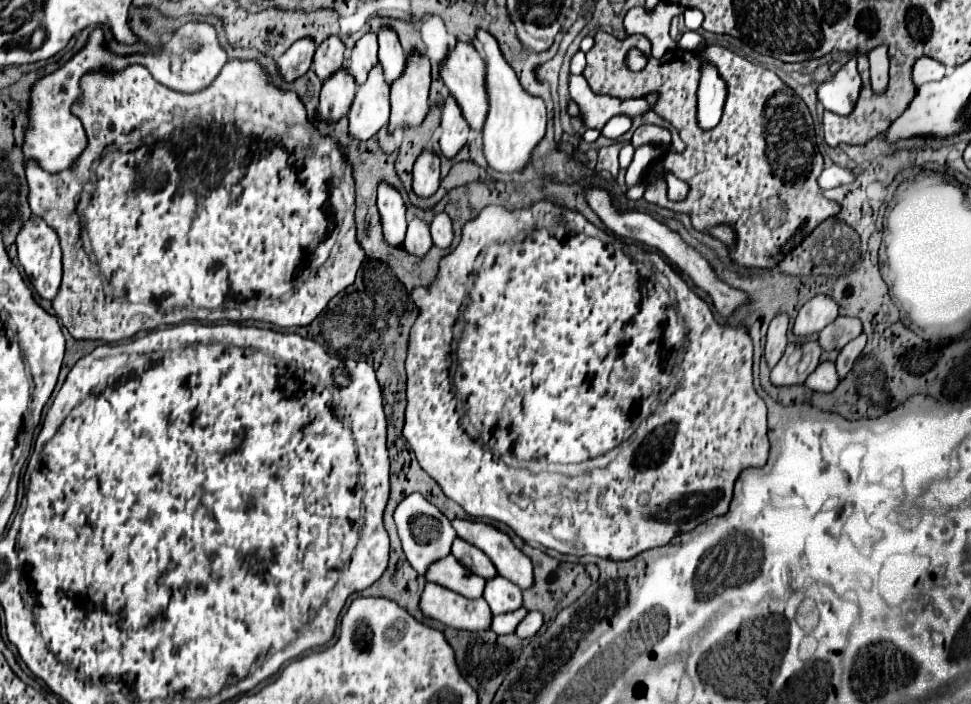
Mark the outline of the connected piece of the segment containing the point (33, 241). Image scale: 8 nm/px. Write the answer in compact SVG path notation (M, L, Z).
M30 217L22 223L18 235L16 235L16 247L18 247L18 259L34 285L34 289L40 293L40 297L52 301L54 295L58 293L60 281L62 281L62 251L58 245L58 235L52 227L44 223L44 219Z

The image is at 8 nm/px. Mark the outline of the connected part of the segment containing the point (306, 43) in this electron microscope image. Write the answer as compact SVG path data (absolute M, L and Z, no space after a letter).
M302 37L296 43L290 45L290 49L276 61L276 73L278 77L286 81L294 81L296 77L304 75L314 59L316 43L312 37Z

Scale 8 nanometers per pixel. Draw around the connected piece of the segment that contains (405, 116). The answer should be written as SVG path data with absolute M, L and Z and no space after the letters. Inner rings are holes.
M416 49L406 55L404 75L392 83L390 129L416 127L428 113L430 61Z

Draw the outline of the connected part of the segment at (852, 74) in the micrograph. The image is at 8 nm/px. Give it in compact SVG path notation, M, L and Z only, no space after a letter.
M852 57L830 79L818 83L816 95L824 109L838 115L848 115L858 99L860 85L862 83L856 69L856 57Z

